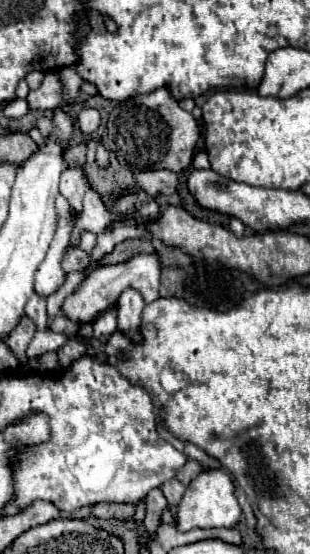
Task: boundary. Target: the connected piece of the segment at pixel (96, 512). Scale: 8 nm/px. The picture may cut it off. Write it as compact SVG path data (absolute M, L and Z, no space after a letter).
M96 503L90 509L90 517L132 521L136 509L138 509L138 503Z

